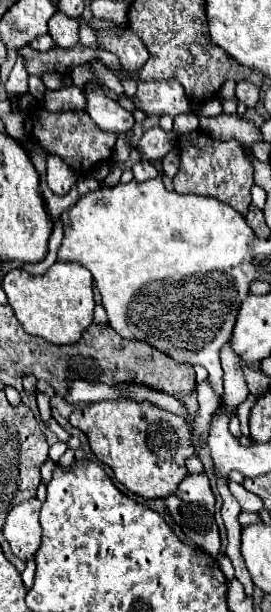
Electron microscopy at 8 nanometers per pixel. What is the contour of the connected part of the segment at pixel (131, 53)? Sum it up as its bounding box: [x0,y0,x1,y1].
[96,29,148,73]

